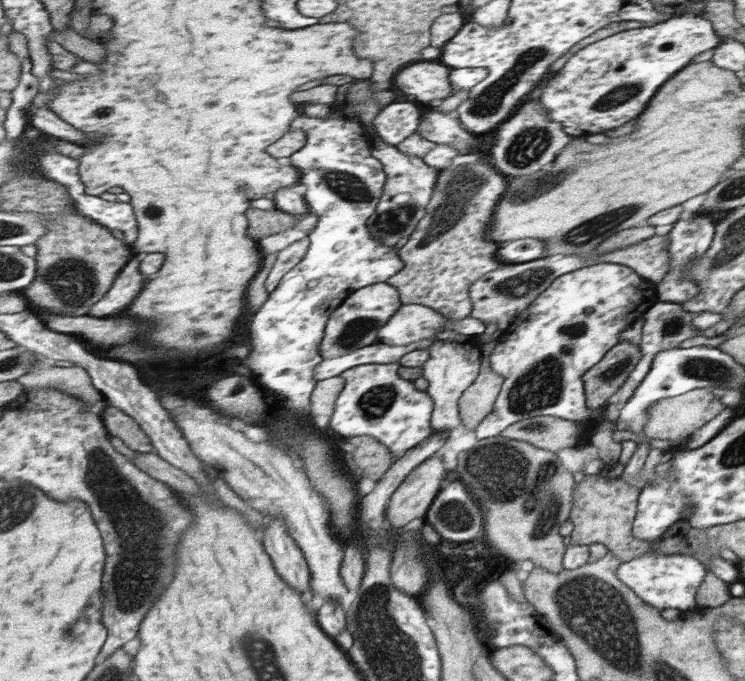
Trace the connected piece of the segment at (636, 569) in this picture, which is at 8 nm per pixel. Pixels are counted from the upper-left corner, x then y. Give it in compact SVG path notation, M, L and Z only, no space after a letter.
M646 553L632 561L620 563L616 569L618 580L622 580L630 590L636 592L636 596L640 596L650 606L660 611L672 608L681 612L693 609L697 605L696 591L704 581L706 573L706 567L693 557L654 553Z

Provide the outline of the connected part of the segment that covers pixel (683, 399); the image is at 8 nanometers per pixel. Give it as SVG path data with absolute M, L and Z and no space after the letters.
M706 387L695 388L688 392L660 399L647 409L647 422L644 425L644 434L654 440L670 440L676 447L691 439L706 424L716 419L722 413L722 402L712 396Z

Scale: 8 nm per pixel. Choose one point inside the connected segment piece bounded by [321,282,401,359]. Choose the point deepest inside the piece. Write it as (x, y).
(357, 323)

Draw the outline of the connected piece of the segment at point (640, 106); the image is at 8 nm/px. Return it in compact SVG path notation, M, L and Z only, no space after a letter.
M688 12L668 15L650 27L624 30L570 56L542 89L540 106L548 112L548 120L560 122L570 136L584 136L586 130L588 134L616 130L642 114L656 90L686 68L696 54L718 48L722 40L709 19Z

